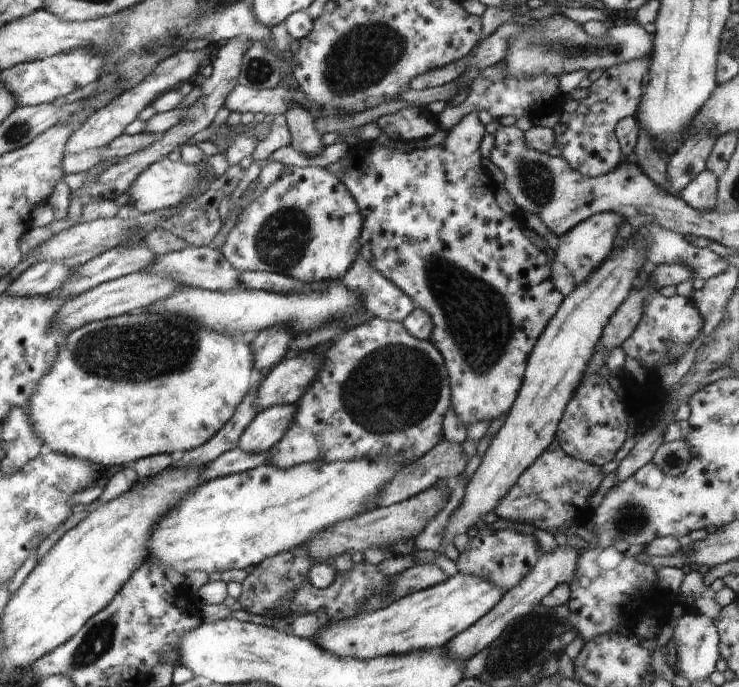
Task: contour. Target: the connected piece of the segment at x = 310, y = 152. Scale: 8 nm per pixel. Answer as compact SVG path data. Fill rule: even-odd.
M293 105L285 116L292 136L291 146L308 156L320 155L324 147L322 148L321 136L315 130L311 115L299 105Z

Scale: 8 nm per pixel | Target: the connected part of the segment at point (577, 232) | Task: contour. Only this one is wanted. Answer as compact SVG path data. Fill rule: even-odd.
M604 212L596 214L564 235L558 236L558 247L553 251L554 262L551 268L551 282L556 293L568 297L578 285L582 285L610 256L614 250L614 237L622 220L618 213Z

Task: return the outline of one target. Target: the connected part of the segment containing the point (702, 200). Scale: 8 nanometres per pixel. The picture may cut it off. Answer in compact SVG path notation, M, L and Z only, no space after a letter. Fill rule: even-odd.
M705 169L681 191L681 200L696 211L713 211L718 180L710 170Z

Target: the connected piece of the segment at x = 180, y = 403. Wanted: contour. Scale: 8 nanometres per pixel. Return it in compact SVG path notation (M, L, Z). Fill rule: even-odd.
M148 310L119 315L102 321L93 321L69 332L66 352L62 352L62 360L58 360L58 368L54 368L54 372L47 373L42 378L37 390L31 397L26 412L29 414L36 435L41 437L45 449L93 461L94 464L98 464L103 468L114 465L125 468L138 460L153 455L190 451L211 440L228 423L228 420L234 417L236 408L248 393L251 377L255 371L255 359L251 342L252 338L245 336L244 333L233 335L232 333L205 329L189 317L169 313L151 313Z

